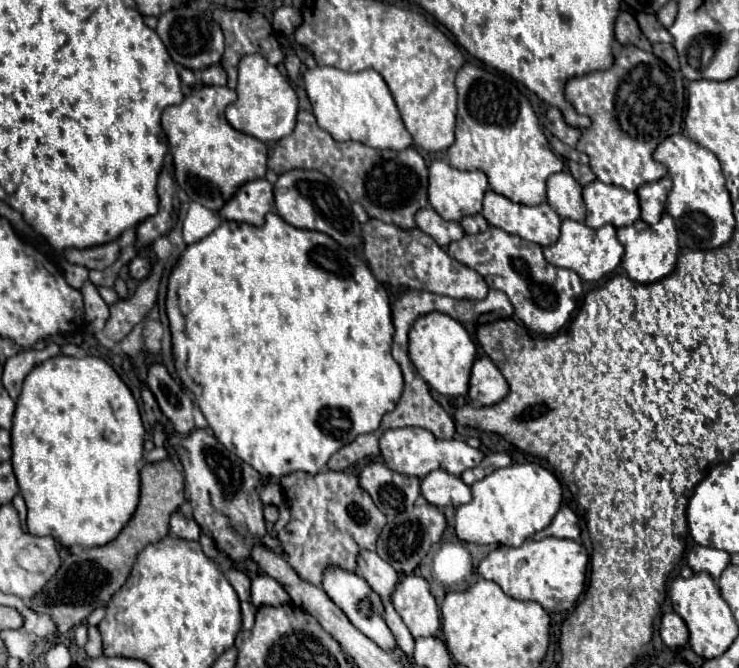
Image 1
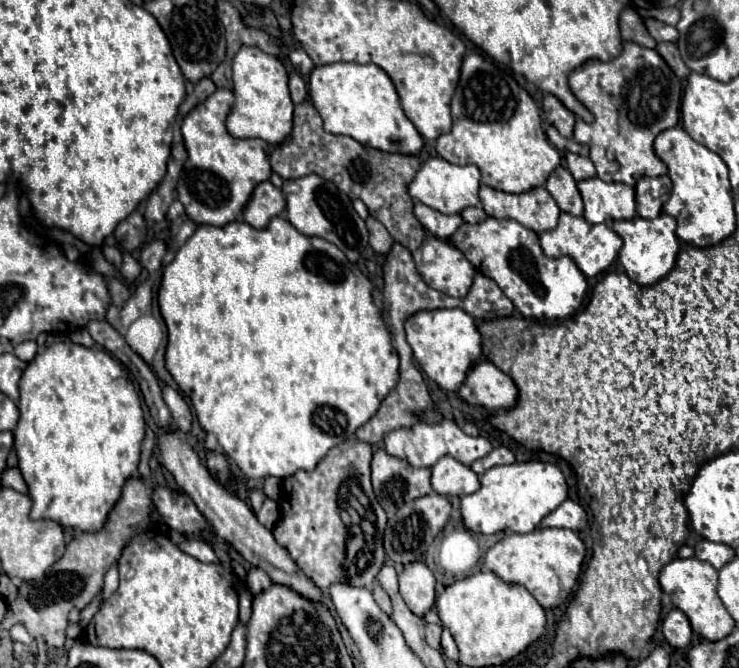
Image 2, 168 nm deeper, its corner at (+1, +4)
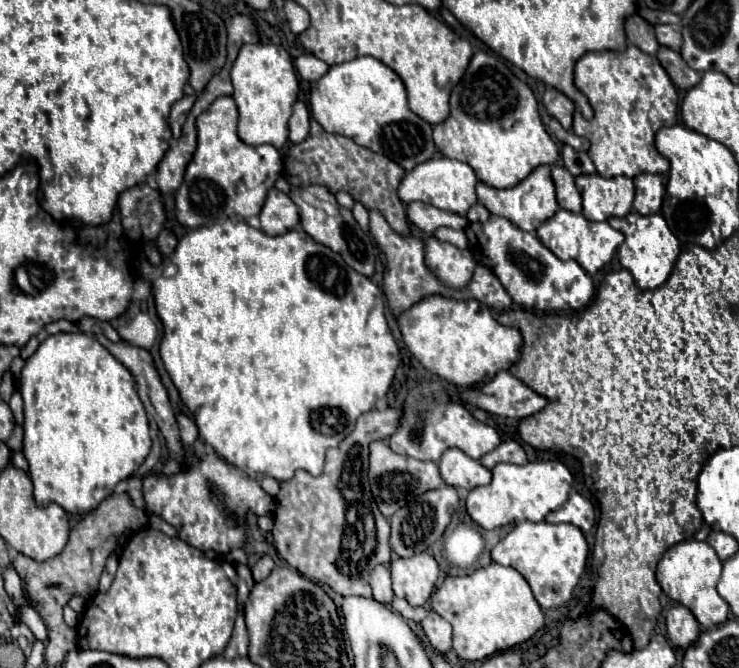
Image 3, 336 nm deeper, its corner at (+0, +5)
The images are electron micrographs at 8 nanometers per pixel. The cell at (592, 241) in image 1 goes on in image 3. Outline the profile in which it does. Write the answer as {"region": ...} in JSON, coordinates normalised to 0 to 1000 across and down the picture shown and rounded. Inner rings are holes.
{"region":[[[755,314],[747,326],[733,332],[725,353],[758,389],[779,389],[796,410],[804,410],[820,398],[844,359],[844,350],[831,344],[823,332],[798,332],[790,326],[790,320],[777,320],[769,314]]]}

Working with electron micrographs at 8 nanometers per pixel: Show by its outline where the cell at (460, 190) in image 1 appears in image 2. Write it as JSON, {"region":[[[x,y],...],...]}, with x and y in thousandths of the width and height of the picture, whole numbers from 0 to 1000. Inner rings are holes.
{"region":[[[583,235],[578,238],[570,253],[564,256],[562,268],[553,277],[553,292],[562,301],[575,304],[578,310],[599,319],[599,322],[610,322],[610,319],[624,319],[629,310],[645,310],[648,301],[648,277],[651,277],[651,256],[643,247],[613,247],[605,244],[597,235]]]}

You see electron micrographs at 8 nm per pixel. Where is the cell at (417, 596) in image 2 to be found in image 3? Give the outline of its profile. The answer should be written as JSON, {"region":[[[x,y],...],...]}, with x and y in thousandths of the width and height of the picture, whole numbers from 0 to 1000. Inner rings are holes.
{"region":[[[560,829],[558,835],[530,835],[533,889],[549,895],[558,907],[574,907],[587,886],[595,850],[585,829]]]}

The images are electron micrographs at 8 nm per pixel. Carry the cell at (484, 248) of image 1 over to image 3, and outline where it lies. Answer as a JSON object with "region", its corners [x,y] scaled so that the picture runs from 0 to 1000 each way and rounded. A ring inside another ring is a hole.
{"region":[[[663,323],[660,332],[633,335],[631,353],[644,392],[663,401],[693,449],[709,461],[736,467],[788,464],[804,440],[804,422],[782,392],[752,386],[723,350],[704,344],[679,323]]]}

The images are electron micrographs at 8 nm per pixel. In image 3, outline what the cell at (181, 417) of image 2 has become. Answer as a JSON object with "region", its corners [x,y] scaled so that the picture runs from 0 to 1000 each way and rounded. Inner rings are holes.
{"region":[[[252,620],[241,623],[241,641],[244,641],[244,659],[249,668],[257,668],[268,656],[268,641],[265,641],[263,629],[254,626]]]}

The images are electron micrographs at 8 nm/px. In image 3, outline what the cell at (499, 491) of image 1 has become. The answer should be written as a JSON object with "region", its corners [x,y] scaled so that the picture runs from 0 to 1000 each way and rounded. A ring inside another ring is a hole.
{"region":[[[755,689],[714,692],[709,698],[671,695],[666,704],[666,722],[660,728],[644,728],[636,734],[631,746],[631,763],[636,775],[658,793],[704,778],[733,781],[742,766],[755,763],[766,751],[771,728],[774,728],[774,710]]]}

